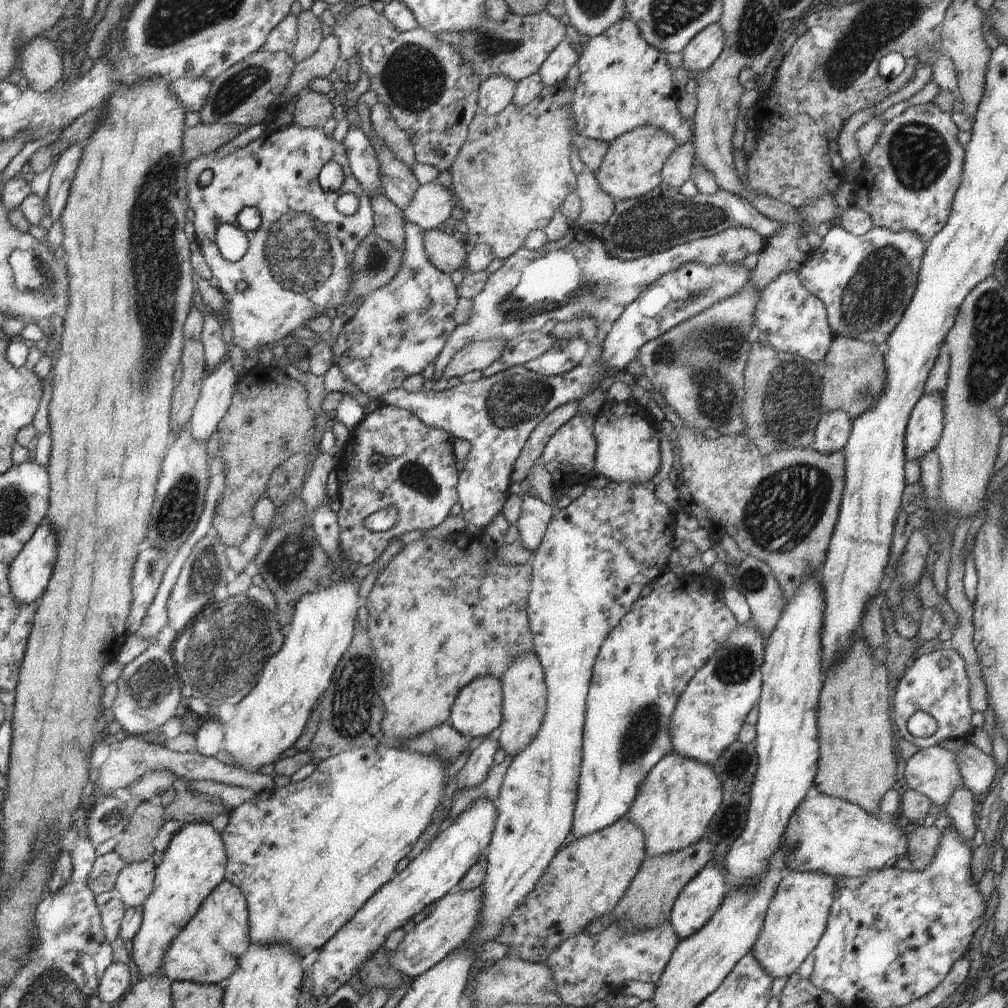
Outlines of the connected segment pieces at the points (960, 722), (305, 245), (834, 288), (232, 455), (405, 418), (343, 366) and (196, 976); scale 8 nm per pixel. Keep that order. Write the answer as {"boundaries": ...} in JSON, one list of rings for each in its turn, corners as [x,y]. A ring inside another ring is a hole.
{"boundaries":[[[[946,648],[944,650],[936,650],[936,652],[924,654],[924,656],[916,659],[912,666],[904,672],[896,686],[897,688],[892,694],[892,722],[897,726],[899,736],[903,740],[918,747],[918,750],[934,747],[938,745],[938,742],[943,742],[945,740],[964,738],[970,730],[975,729],[971,725],[973,711],[970,708],[970,682],[966,672],[966,664],[954,649]],[[919,710],[926,714],[930,714],[930,716],[932,716],[938,723],[938,730],[928,738],[916,738],[907,730],[907,721]]],[[[292,123],[284,130],[264,134],[245,147],[236,148],[229,155],[219,156],[219,151],[202,154],[187,164],[187,170],[188,207],[196,217],[193,222],[196,244],[225,297],[223,316],[229,318],[232,325],[233,345],[246,351],[266,350],[292,335],[296,328],[306,327],[312,318],[325,315],[328,308],[337,309],[339,304],[345,304],[350,290],[350,260],[358,244],[373,232],[374,218],[370,197],[354,178],[342,143],[326,136],[320,128],[302,128]],[[330,160],[334,160],[344,174],[344,184],[336,192],[326,192],[319,184],[319,174]],[[208,169],[212,170],[212,182],[209,186],[200,186],[199,176]],[[347,192],[360,200],[358,211],[353,216],[344,216],[336,207],[338,197]],[[246,207],[258,208],[262,224],[252,232],[245,232],[248,251],[242,260],[228,262],[216,247],[217,228],[223,223],[239,226],[237,215]]],[[[835,222],[828,234],[820,239],[816,252],[809,253],[807,260],[799,267],[798,276],[802,286],[816,296],[825,307],[827,322],[833,337],[851,336],[862,342],[884,344],[894,326],[902,320],[906,308],[916,291],[919,269],[928,243],[910,230],[894,232],[890,228],[873,227],[861,236],[850,234]]],[[[258,366],[246,372],[244,376],[237,376],[231,406],[217,427],[219,446],[216,454],[222,458],[222,464],[226,466],[224,470],[226,486],[216,506],[212,526],[225,547],[238,548],[246,540],[246,534],[250,532],[253,524],[254,506],[265,495],[267,483],[274,470],[290,456],[299,454],[303,457],[311,457],[313,455],[316,427],[316,414],[310,410],[307,389],[297,382],[290,372],[270,366]]],[[[381,405],[372,413],[366,414],[364,420],[350,435],[336,463],[335,472],[338,478],[340,510],[336,513],[340,535],[338,544],[345,559],[369,565],[375,562],[385,551],[392,538],[407,532],[428,531],[444,522],[451,513],[452,506],[459,502],[457,496],[458,470],[453,452],[453,436],[444,430],[426,426],[412,412],[392,406]],[[388,506],[396,506],[400,512],[400,522],[386,532],[372,532],[364,526],[364,520]]],[[[406,218],[403,220],[405,251],[402,268],[398,270],[397,276],[394,276],[390,284],[370,292],[364,298],[358,312],[343,326],[331,349],[333,364],[336,364],[346,374],[346,378],[352,384],[356,384],[358,390],[370,399],[379,400],[382,394],[401,388],[402,382],[408,376],[421,374],[429,364],[436,361],[442,348],[446,347],[450,334],[454,332],[454,328],[457,328],[453,320],[454,308],[459,298],[456,285],[450,275],[442,273],[430,264],[422,244],[425,231],[416,224],[410,224]]],[[[224,880],[202,902],[194,918],[170,942],[162,956],[162,972],[172,982],[225,984],[250,944],[246,898],[238,886]]]]}

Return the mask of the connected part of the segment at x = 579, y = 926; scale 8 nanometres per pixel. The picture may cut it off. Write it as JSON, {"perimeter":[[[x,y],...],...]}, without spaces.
{"perimeter":[[[625,817],[599,832],[582,836],[559,850],[540,876],[534,890],[510,914],[510,920],[506,920],[506,924],[502,926],[502,934],[496,938],[498,942],[508,946],[507,956],[519,956],[522,960],[537,964],[546,962],[550,952],[554,952],[554,948],[558,948],[558,944],[562,944],[566,938],[585,930],[594,918],[606,919],[613,913],[646,858],[644,832]]]}

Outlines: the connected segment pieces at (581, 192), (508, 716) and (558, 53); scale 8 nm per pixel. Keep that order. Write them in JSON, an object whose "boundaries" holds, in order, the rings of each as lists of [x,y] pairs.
{"boundaries":[[[[584,170],[576,176],[576,180],[575,193],[581,203],[581,212],[576,224],[605,224],[613,214],[616,201],[599,190],[594,173]]],[[[533,650],[526,654],[520,654],[514,663],[510,664],[510,668],[504,672],[504,676],[500,679],[500,684],[503,702],[502,721],[499,727],[500,738],[497,742],[507,756],[514,757],[534,740],[546,713],[547,689],[544,670]]],[[[568,40],[560,42],[548,56],[540,68],[538,74],[545,86],[560,85],[566,79],[570,68],[577,64],[578,54],[573,50]]]]}

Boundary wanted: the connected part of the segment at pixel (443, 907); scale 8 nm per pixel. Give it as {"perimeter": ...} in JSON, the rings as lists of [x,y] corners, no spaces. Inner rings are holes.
{"perimeter":[[[481,886],[468,892],[457,890],[446,894],[437,901],[436,910],[422,922],[416,924],[410,932],[406,932],[400,946],[394,952],[389,952],[388,958],[390,958],[392,968],[410,979],[415,979],[424,972],[431,970],[438,962],[444,960],[450,952],[456,950],[462,942],[466,942],[472,936],[472,932],[480,920],[480,914],[478,914],[480,910],[482,910]]]}

